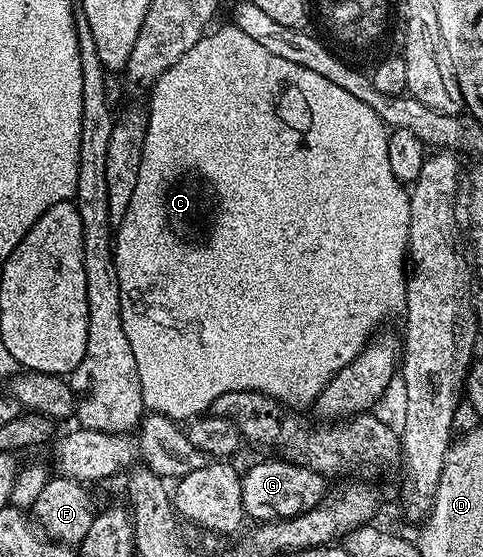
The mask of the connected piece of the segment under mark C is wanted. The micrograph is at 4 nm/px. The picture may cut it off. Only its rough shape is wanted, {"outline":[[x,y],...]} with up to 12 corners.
{"outline":[[233,23],[113,237],[144,410],[310,406],[407,303],[361,99]]}

